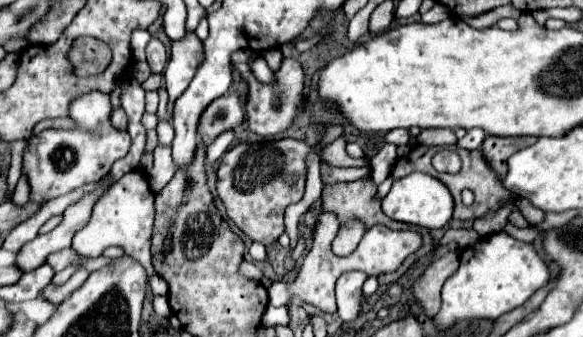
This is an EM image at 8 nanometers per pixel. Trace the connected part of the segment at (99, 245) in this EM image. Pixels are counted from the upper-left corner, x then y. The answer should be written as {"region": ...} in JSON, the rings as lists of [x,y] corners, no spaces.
{"region":[[[130,171],[118,183],[114,183],[94,205],[92,217],[84,229],[80,229],[72,239],[72,249],[84,259],[96,259],[104,253],[106,247],[120,245],[126,255],[138,259],[146,269],[148,277],[154,275],[150,261],[150,235],[154,223],[154,195],[148,187],[144,173]]]}

